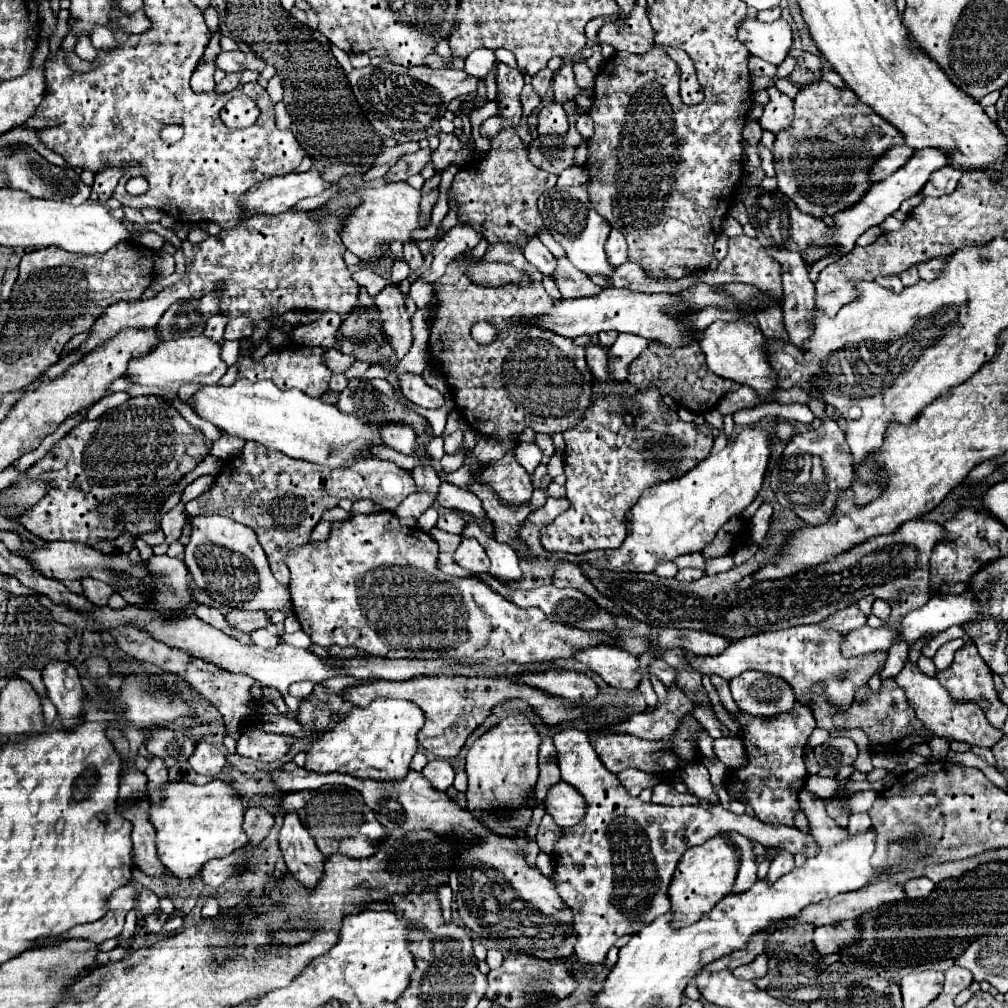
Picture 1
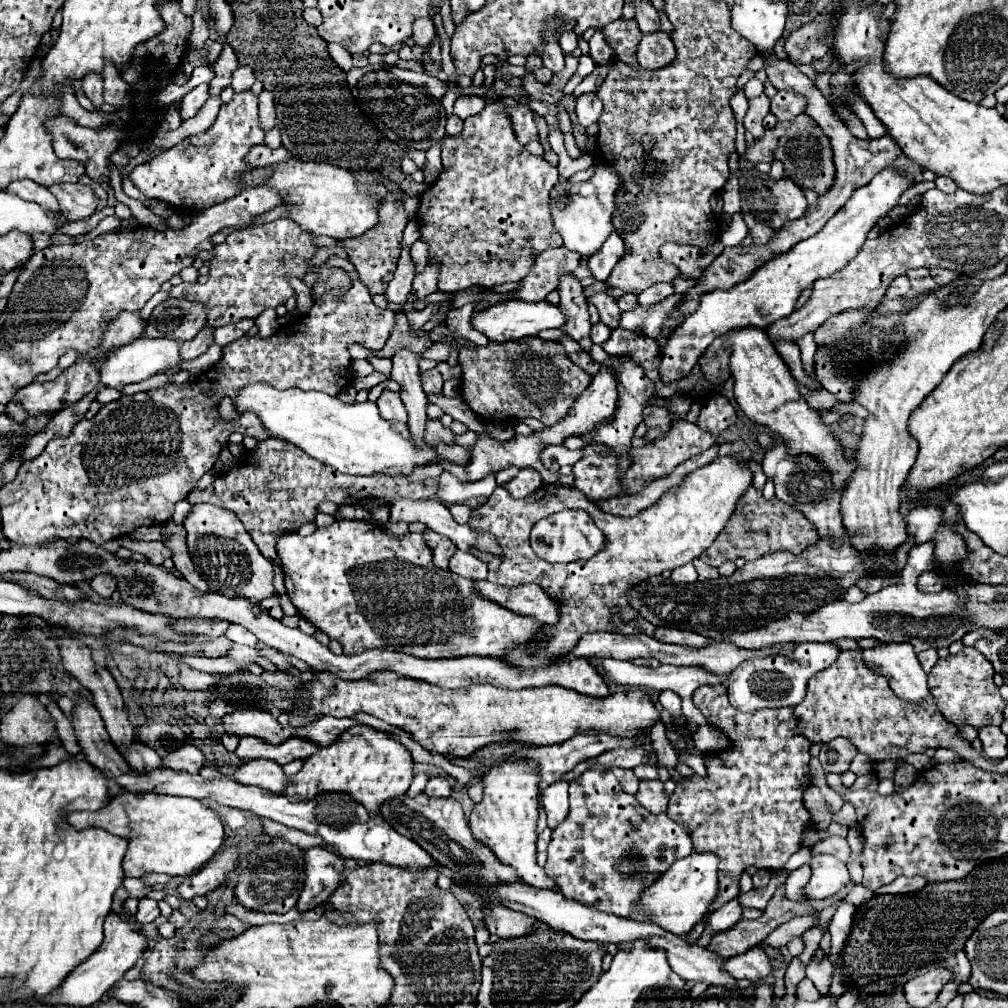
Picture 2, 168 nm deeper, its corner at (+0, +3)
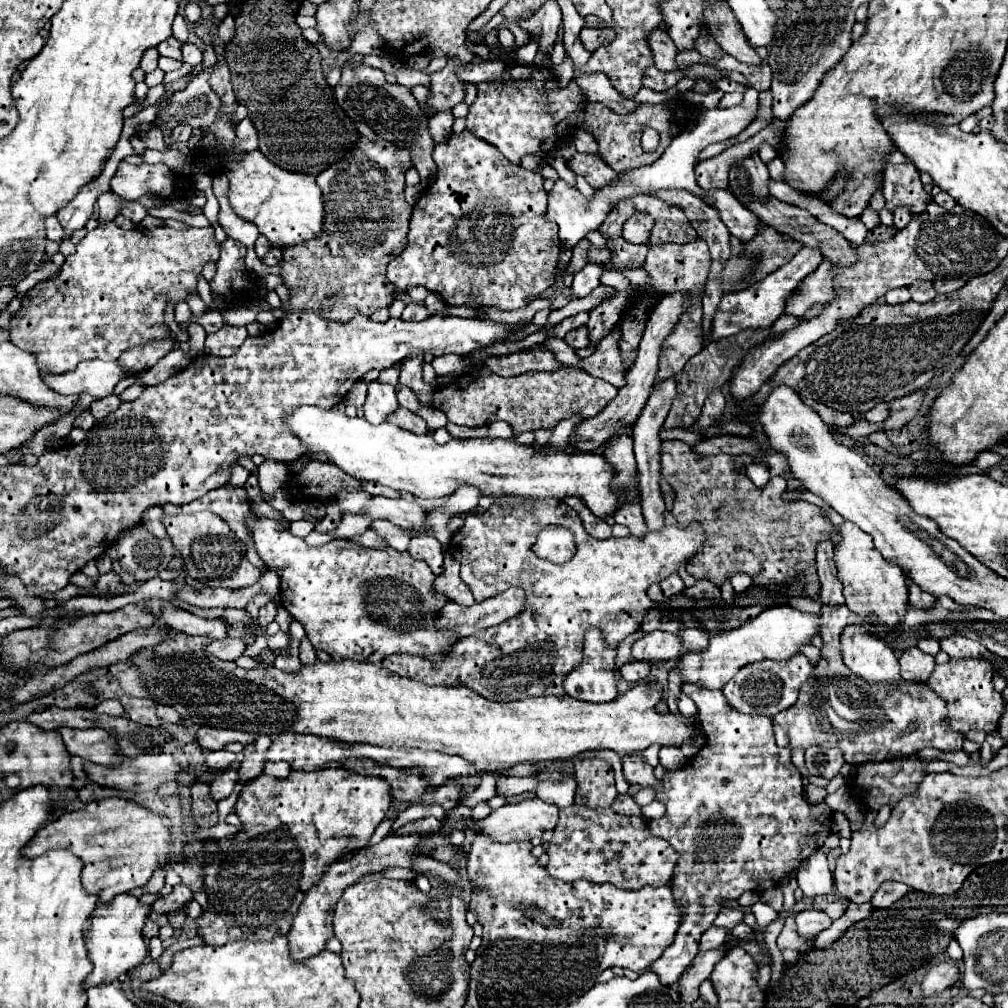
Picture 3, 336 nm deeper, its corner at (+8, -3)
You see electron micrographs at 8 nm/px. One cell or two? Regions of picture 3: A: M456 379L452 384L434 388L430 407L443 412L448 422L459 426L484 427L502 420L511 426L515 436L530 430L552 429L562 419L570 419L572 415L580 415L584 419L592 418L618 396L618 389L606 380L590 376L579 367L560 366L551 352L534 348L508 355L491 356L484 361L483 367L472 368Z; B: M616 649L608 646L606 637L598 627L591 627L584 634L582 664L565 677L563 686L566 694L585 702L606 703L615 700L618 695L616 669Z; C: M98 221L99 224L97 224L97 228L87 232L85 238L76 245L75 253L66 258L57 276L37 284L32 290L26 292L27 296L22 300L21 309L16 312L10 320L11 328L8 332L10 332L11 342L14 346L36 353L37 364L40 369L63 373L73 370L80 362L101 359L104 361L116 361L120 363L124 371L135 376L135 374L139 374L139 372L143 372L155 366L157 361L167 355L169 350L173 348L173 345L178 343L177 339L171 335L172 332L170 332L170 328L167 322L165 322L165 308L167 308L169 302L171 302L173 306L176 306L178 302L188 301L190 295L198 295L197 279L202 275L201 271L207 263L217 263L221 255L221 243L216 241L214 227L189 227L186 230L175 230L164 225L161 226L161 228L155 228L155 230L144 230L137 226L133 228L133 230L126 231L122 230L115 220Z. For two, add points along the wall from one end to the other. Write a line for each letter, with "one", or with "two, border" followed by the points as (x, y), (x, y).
A: two, border (482, 367), (503, 376), (514, 376), (530, 370), (551, 370), (559, 367)
B: one
C: two, border (170, 335), (130, 347), (116, 361)

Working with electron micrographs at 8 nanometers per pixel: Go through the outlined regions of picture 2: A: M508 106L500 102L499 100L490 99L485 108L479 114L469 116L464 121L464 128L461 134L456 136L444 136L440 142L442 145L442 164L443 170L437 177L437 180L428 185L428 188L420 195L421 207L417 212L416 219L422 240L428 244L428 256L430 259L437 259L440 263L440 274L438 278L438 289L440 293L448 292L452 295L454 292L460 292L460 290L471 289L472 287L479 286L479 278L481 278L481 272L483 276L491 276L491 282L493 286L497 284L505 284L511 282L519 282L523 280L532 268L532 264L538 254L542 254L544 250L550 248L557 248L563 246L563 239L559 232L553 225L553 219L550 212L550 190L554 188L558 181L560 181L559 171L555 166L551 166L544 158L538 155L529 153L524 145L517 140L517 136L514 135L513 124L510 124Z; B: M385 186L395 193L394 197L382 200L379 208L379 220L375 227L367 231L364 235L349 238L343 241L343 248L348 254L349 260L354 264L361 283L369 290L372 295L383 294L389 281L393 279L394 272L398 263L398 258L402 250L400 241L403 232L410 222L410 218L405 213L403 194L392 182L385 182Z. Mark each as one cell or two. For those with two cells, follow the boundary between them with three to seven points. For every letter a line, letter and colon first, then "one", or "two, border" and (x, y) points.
A: one
B: one

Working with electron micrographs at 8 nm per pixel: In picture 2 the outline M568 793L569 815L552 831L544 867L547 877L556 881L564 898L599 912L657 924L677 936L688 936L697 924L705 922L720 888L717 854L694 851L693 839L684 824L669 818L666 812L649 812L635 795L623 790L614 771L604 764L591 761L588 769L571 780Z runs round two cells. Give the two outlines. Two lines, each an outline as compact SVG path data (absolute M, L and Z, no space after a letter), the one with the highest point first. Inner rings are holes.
M591 761L588 769L575 776L568 787L570 810L566 820L552 831L546 852L545 873L556 881L561 895L567 900L615 914L637 922L652 923L649 913L642 909L639 900L645 889L656 883L657 878L669 869L675 860L694 852L689 829L667 816L666 812L655 814L639 804L635 795L625 792L614 771L604 764Z
M694 851L685 858L675 860L673 865L657 878L656 883L645 889L645 893L641 895L641 900L639 900L642 909L651 915L652 924L657 924L657 926L661 926L661 928L677 936L688 936L697 924L705 922L708 914L710 914L709 909L719 893L719 863L719 857L711 851Z

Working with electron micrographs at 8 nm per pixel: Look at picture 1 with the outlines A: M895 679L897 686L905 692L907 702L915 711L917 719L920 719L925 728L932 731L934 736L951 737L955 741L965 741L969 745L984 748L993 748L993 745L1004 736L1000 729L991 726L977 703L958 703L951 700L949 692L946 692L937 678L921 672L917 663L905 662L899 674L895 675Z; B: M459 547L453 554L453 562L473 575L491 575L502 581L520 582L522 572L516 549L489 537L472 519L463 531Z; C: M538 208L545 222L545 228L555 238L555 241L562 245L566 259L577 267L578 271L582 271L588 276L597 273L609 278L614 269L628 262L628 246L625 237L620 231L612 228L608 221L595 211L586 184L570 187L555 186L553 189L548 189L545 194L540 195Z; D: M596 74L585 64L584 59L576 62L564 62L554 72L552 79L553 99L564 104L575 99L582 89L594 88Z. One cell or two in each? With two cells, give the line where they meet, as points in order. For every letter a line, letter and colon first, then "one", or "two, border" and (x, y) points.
A: one
B: two, border (462, 538), (473, 538), (484, 550), (489, 560), (488, 573)
C: two, border (612, 228), (608, 233), (603, 248), (606, 261), (613, 269)
D: two, border (572, 62), (571, 68), (574, 74), (574, 82), (581, 89)

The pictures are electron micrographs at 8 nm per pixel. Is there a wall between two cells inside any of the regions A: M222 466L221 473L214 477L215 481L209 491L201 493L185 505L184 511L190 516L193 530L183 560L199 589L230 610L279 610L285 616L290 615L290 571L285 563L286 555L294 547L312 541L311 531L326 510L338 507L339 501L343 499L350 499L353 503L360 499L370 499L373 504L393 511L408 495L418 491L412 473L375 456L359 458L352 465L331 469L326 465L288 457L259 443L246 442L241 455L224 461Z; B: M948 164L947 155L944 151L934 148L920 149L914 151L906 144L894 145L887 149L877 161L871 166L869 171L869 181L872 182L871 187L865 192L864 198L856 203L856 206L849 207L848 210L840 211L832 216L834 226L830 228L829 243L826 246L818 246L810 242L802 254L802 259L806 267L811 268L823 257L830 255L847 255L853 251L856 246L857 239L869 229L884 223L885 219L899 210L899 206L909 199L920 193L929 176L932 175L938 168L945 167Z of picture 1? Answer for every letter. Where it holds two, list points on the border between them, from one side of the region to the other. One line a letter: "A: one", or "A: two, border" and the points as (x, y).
A: two, border (190, 517), (215, 513), (245, 524), (256, 537), (272, 574), (287, 586)
B: two, border (914, 151), (901, 166), (872, 184)

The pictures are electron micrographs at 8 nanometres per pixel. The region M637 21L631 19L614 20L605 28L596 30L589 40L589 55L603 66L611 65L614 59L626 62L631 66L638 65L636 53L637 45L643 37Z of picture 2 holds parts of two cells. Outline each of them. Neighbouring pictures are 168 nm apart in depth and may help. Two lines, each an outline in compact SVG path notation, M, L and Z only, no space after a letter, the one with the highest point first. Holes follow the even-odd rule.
M617 19L607 24L602 30L607 42L615 50L616 59L631 66L638 65L636 58L637 45L644 34L635 19L628 21Z
M602 29L596 30L588 43L590 49L589 55L597 65L611 65L612 61L616 59L615 50L613 50L611 44L607 42L607 38L605 38L605 34Z

